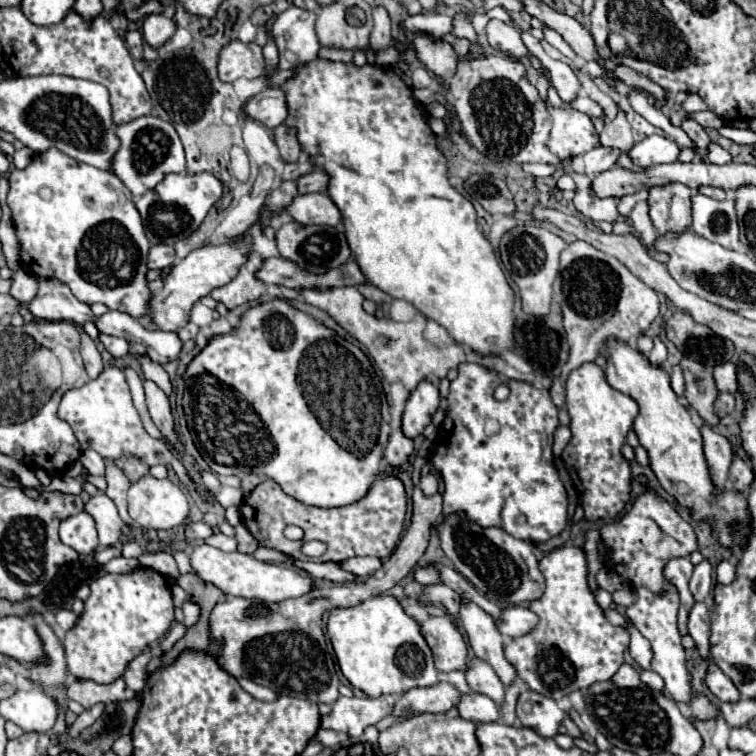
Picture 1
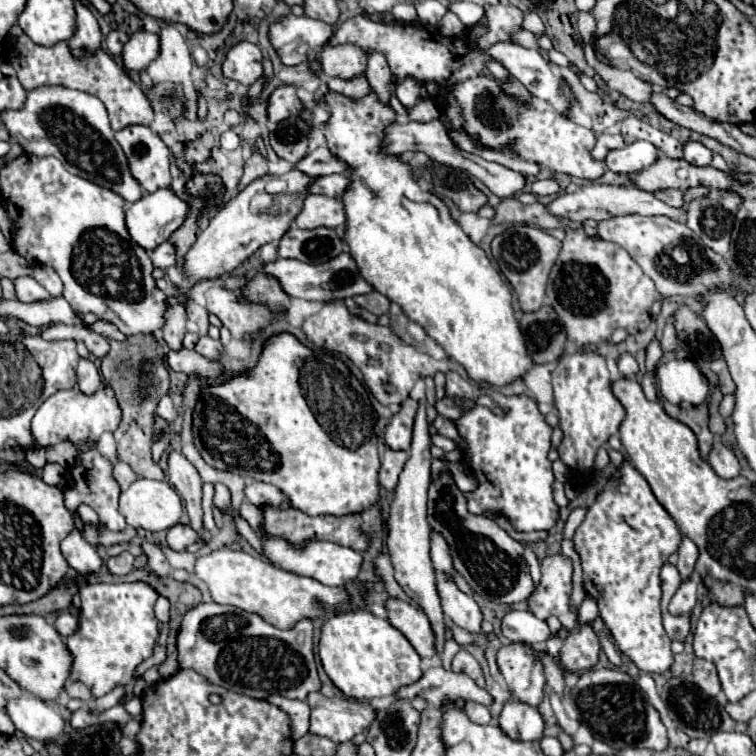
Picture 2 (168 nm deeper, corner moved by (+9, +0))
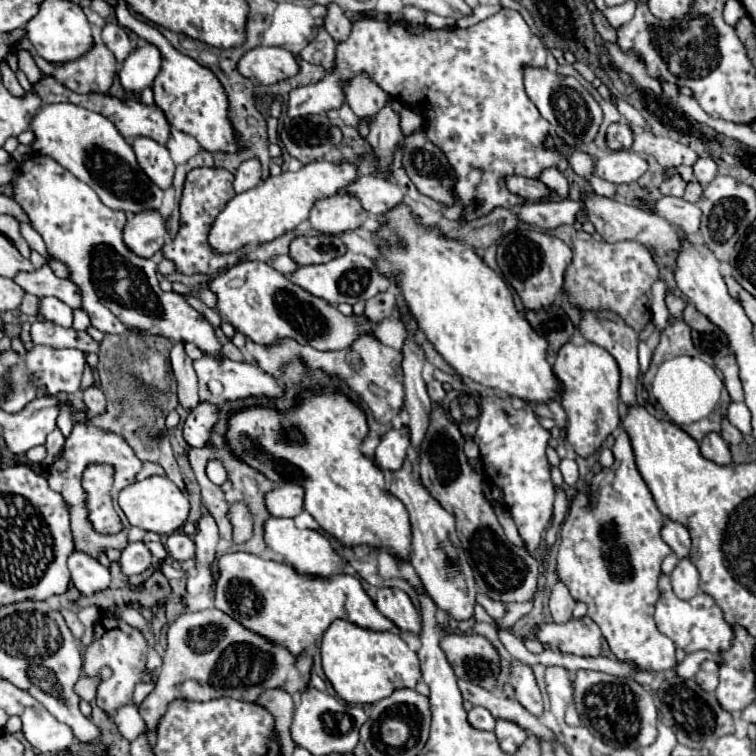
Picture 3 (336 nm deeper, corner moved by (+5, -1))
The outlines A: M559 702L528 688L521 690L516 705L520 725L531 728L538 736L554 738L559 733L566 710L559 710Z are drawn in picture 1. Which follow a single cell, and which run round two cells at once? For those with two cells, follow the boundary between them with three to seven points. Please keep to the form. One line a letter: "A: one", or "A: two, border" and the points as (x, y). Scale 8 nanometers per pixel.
A: one

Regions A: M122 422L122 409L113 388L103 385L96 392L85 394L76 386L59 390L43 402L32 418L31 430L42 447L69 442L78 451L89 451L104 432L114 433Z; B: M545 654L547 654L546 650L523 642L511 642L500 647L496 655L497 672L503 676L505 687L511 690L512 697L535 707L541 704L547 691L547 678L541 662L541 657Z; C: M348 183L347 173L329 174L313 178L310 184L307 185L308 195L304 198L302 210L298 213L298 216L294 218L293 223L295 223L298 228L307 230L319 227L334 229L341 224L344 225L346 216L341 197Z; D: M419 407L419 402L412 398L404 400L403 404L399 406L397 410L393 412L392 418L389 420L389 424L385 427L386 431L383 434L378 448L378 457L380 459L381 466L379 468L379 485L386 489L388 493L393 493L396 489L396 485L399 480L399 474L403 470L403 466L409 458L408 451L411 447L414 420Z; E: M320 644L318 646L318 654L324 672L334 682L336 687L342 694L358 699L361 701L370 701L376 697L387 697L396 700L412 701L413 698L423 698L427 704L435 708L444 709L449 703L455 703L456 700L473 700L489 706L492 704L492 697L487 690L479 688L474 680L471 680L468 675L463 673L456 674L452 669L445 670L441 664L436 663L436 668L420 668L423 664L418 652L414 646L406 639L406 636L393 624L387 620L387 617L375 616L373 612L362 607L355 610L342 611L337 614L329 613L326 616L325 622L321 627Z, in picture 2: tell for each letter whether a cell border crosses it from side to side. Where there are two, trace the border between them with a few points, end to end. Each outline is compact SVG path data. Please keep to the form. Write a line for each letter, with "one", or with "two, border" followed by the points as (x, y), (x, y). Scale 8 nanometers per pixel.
A: one
B: one
C: two, border (308, 193), (324, 195), (340, 198)
D: two, border (381, 442), (394, 449), (403, 449), (407, 452)
E: two, border (424, 669), (416, 681), (402, 685), (392, 697)

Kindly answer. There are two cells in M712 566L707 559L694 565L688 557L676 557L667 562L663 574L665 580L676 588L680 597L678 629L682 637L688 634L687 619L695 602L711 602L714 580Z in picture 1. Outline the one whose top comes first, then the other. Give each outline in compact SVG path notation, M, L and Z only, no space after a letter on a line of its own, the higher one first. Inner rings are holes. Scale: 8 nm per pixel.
M676 557L669 560L663 570L665 580L669 581L676 588L680 597L677 624L682 637L688 634L687 619L689 617L689 610L691 610L691 607L696 602L689 587L693 569L694 564L692 564L688 557Z
M707 559L694 565L689 587L696 602L711 602L714 587L712 570L713 568Z

